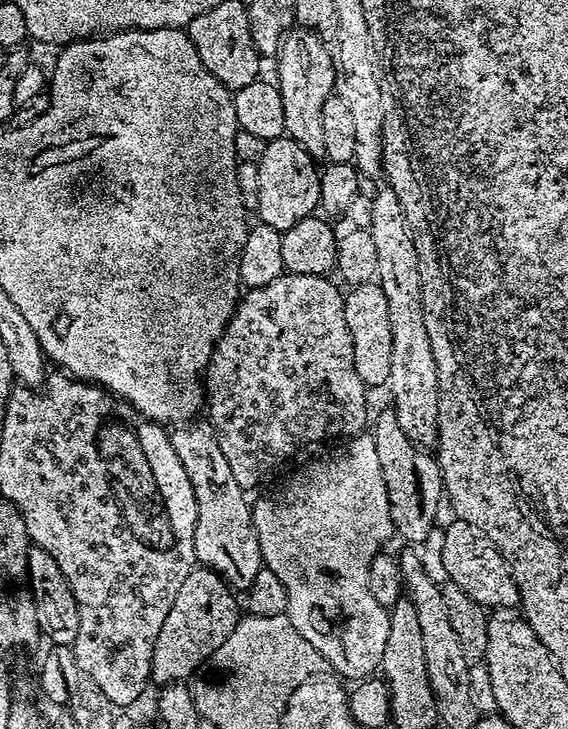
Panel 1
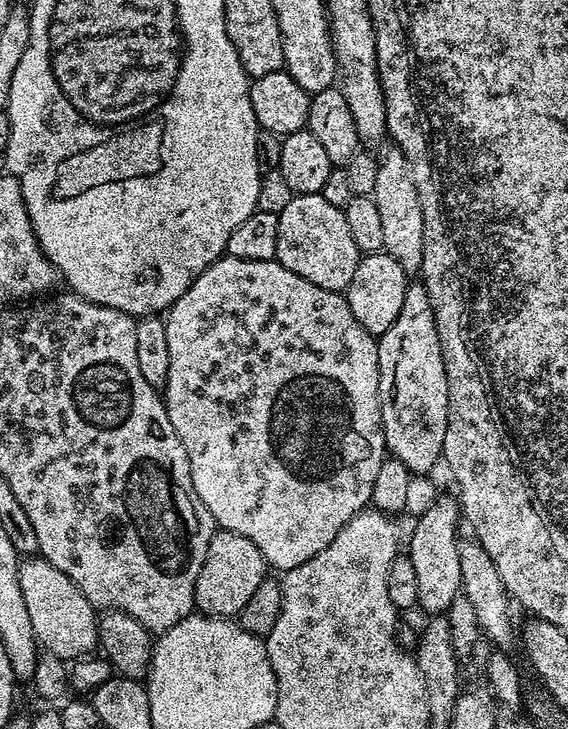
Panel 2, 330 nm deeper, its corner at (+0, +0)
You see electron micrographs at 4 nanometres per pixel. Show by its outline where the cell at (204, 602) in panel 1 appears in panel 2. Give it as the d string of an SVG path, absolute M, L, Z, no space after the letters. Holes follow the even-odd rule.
M223 530L213 532L208 557L194 586L195 611L206 616L239 617L242 606L246 606L254 590L258 590L268 571L269 566L262 558L262 550L258 550L250 538L242 538L242 534Z

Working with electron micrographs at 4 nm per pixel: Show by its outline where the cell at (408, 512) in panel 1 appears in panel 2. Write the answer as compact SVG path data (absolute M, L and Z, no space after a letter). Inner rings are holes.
M409 283L406 298L402 298L402 314L394 318L394 326L377 339L378 370L380 371L380 409L384 447L391 459L398 460L415 475L427 475L441 461L448 425L448 383L444 369L444 351L438 338L434 310L423 283Z

